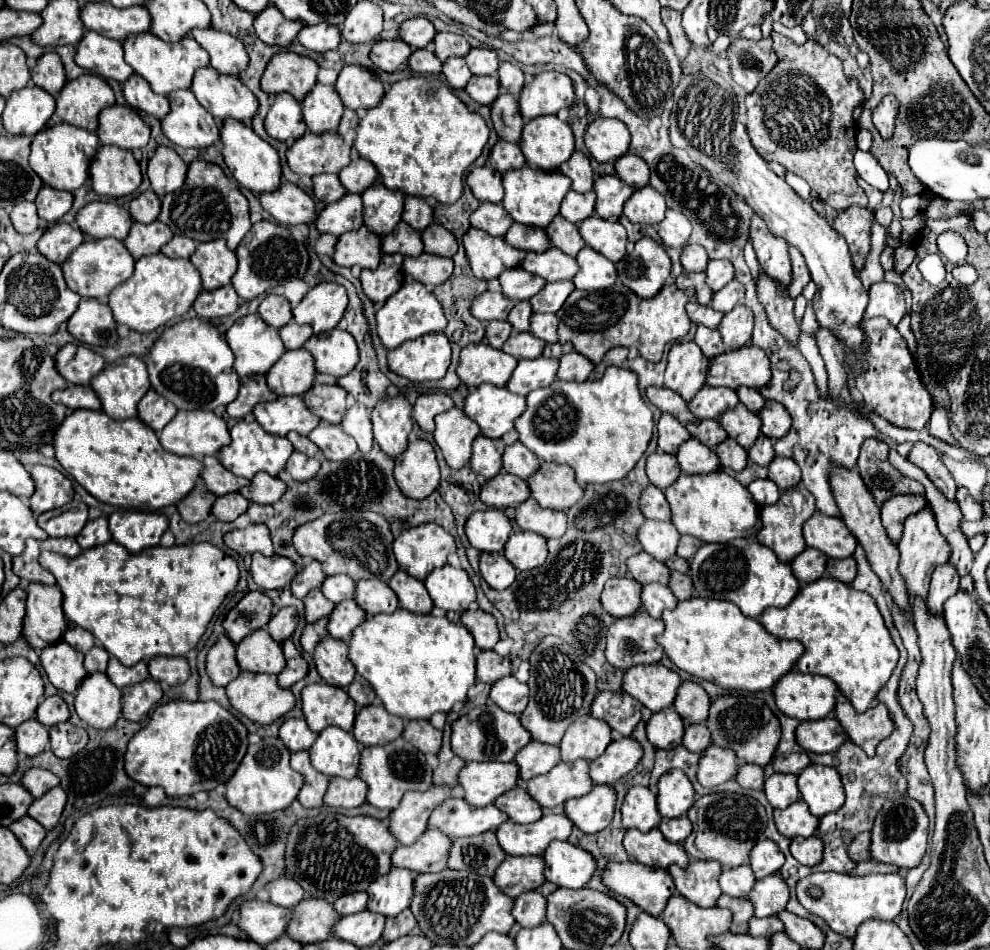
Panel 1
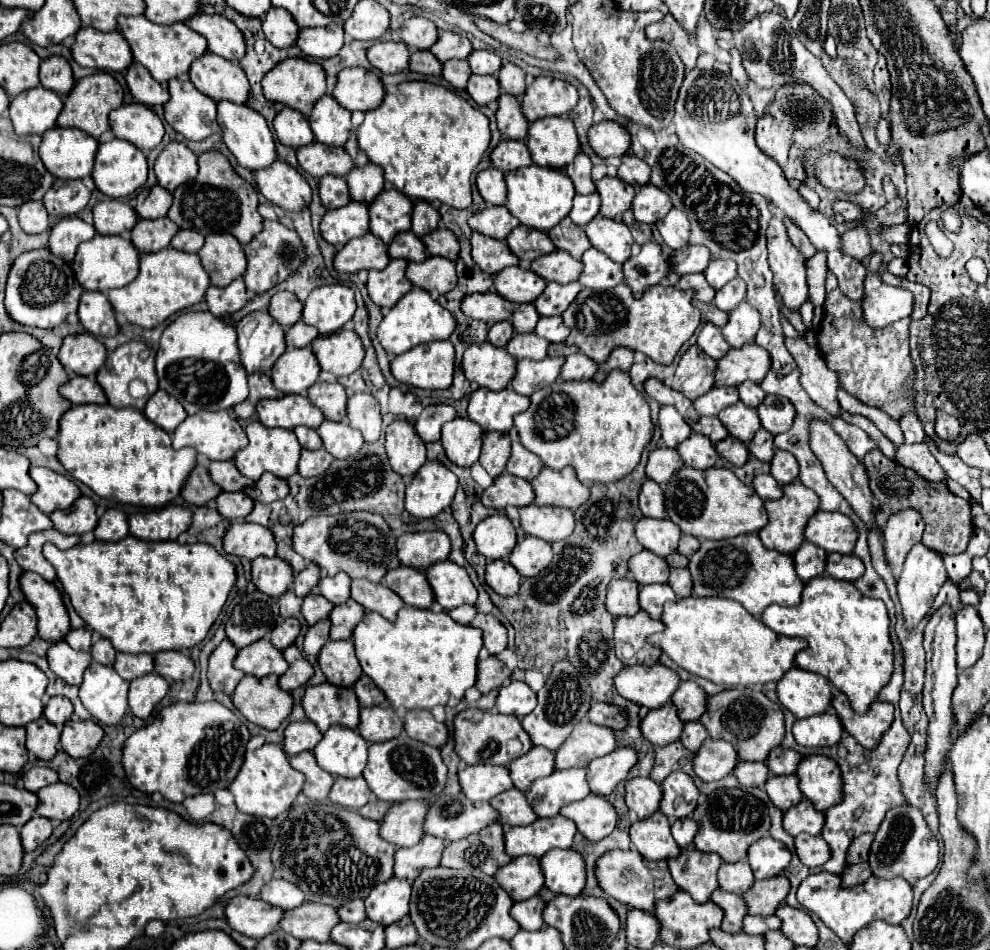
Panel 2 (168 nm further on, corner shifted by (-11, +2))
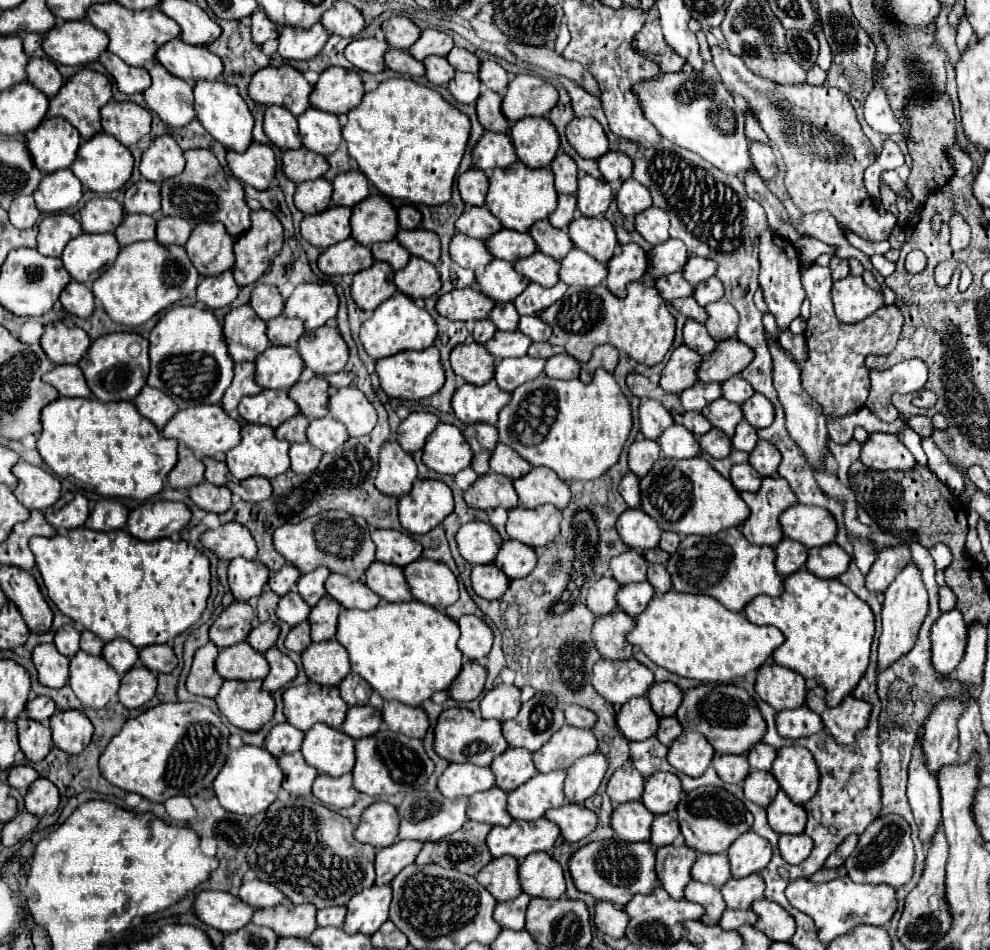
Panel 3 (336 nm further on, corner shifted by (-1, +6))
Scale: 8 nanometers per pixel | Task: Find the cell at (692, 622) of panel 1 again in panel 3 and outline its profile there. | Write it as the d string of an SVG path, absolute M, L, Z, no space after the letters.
M670 590L650 600L626 640L638 646L654 664L678 676L704 682L728 682L768 662L774 650L784 642L784 634L774 626L752 624L742 612L730 612L712 596Z

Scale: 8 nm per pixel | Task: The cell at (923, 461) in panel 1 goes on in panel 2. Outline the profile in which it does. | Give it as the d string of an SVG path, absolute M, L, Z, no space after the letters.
M900 444L896 448L894 462L904 468L912 468L918 476L930 482L946 482L946 472L940 468L936 458L928 452L928 446L922 444Z

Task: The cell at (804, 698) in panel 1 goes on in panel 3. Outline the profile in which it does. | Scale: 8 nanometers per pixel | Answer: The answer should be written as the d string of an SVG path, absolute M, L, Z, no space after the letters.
M766 662L758 670L756 692L776 712L806 704L806 680L798 672L776 662Z

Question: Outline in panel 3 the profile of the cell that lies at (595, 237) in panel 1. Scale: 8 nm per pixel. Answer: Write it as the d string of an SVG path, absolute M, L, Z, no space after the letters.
M578 216L576 220L572 220L568 234L576 248L588 252L598 262L606 264L614 256L614 250L618 244L616 230L612 222L606 218Z

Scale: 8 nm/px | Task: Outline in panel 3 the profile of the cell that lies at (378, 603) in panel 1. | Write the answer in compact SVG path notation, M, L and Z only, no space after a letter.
M330 574L326 580L326 592L334 600L338 600L344 608L360 608L360 610L372 610L380 604L378 594L374 594L370 588L366 588L364 582L352 582L350 578L342 574Z

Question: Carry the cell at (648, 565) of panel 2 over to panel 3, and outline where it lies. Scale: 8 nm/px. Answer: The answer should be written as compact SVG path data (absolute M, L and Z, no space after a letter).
M628 550L616 558L610 560L610 574L624 586L630 582L644 582L646 580L648 562L642 558L642 552Z

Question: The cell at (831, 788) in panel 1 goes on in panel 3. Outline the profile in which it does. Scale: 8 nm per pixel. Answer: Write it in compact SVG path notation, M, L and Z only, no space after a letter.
M802 746L780 748L772 774L794 804L804 806L818 792L818 766L810 750Z

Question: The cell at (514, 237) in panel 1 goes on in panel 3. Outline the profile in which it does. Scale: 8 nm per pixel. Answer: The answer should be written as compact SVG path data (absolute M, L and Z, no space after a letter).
M502 228L494 236L490 236L486 240L486 248L490 250L494 258L508 260L508 262L516 262L536 252L536 246L530 234L522 234L522 232L508 230L508 228Z

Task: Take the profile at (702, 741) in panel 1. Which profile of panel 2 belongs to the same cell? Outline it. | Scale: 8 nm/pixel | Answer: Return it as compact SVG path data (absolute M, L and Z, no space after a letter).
M686 722L682 736L680 736L680 742L690 752L696 752L706 738L708 738L708 732L700 726L700 722Z

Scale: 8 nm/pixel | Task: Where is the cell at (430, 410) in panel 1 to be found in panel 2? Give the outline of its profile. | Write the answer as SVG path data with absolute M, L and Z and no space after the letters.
M446 404L426 406L422 410L422 414L418 416L418 420L414 424L414 430L426 444L428 442L438 442L442 424L446 424L446 422L450 422L454 418L456 418L456 410L452 406L446 406Z

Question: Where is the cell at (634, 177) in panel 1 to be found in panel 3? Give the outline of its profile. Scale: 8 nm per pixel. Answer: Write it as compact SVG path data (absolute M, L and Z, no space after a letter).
M610 150L606 152L600 160L598 160L600 172L604 176L606 182L610 182L614 188L618 188L622 182L626 182L632 176L632 162L626 154L618 152L618 150Z

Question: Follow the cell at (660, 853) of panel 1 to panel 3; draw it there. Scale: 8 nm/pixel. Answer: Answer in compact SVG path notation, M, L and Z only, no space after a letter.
M642 802L618 804L612 812L612 830L626 842L648 842L654 814Z

